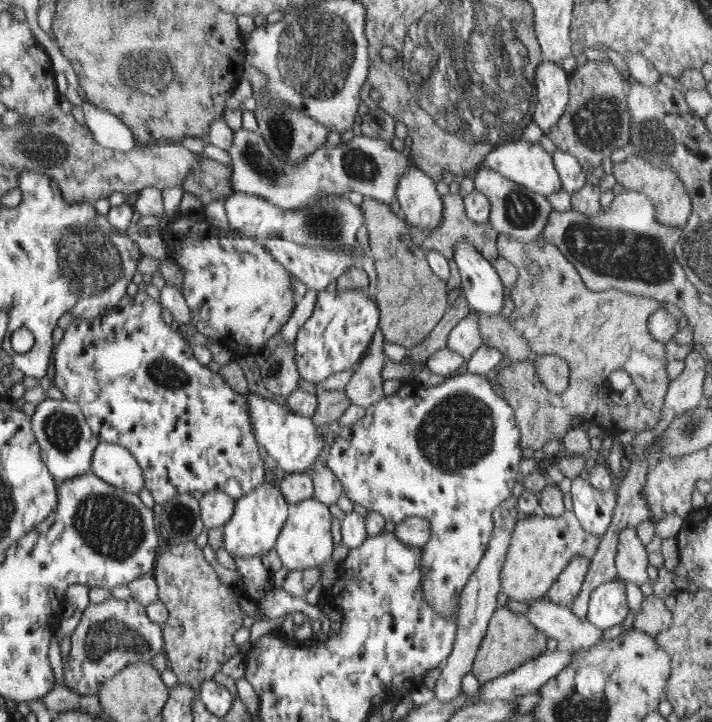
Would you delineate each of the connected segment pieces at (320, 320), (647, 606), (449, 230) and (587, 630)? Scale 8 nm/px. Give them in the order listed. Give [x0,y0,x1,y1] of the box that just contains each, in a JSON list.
[[295,289,380,384],[633,594,673,637],[410,193,498,264],[528,598,602,651]]

